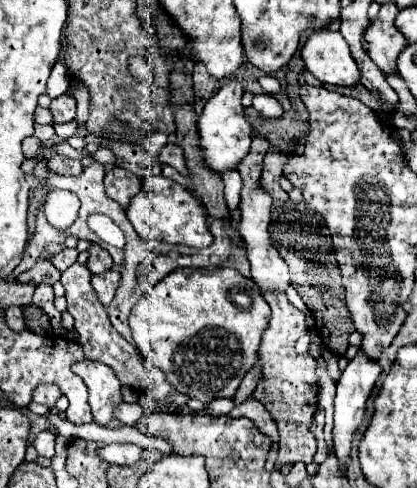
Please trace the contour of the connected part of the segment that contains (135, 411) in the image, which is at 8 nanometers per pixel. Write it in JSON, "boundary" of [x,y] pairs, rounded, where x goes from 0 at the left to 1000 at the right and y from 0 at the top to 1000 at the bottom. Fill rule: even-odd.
{"boundary":[[[293,824],[288,832],[278,832],[273,852],[278,852],[288,865],[297,865],[297,869],[321,873],[321,869],[331,869],[331,861],[345,852],[345,836],[341,836],[336,824],[321,824],[321,828]]]}

